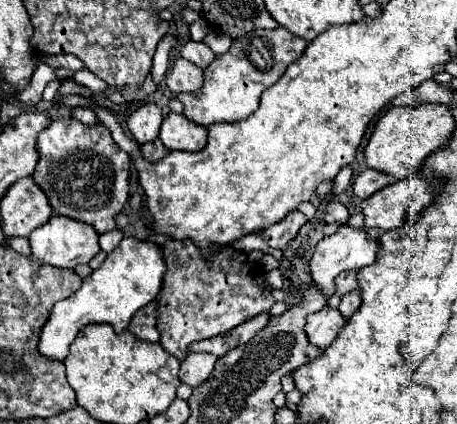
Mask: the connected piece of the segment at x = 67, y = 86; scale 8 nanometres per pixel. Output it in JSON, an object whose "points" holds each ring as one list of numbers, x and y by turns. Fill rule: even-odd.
{"points":[[65,79,65,81,61,83,61,91,59,91,59,95,83,95,83,97,91,97,91,93,89,93,87,89,79,87,79,85,73,83,71,79]]}

